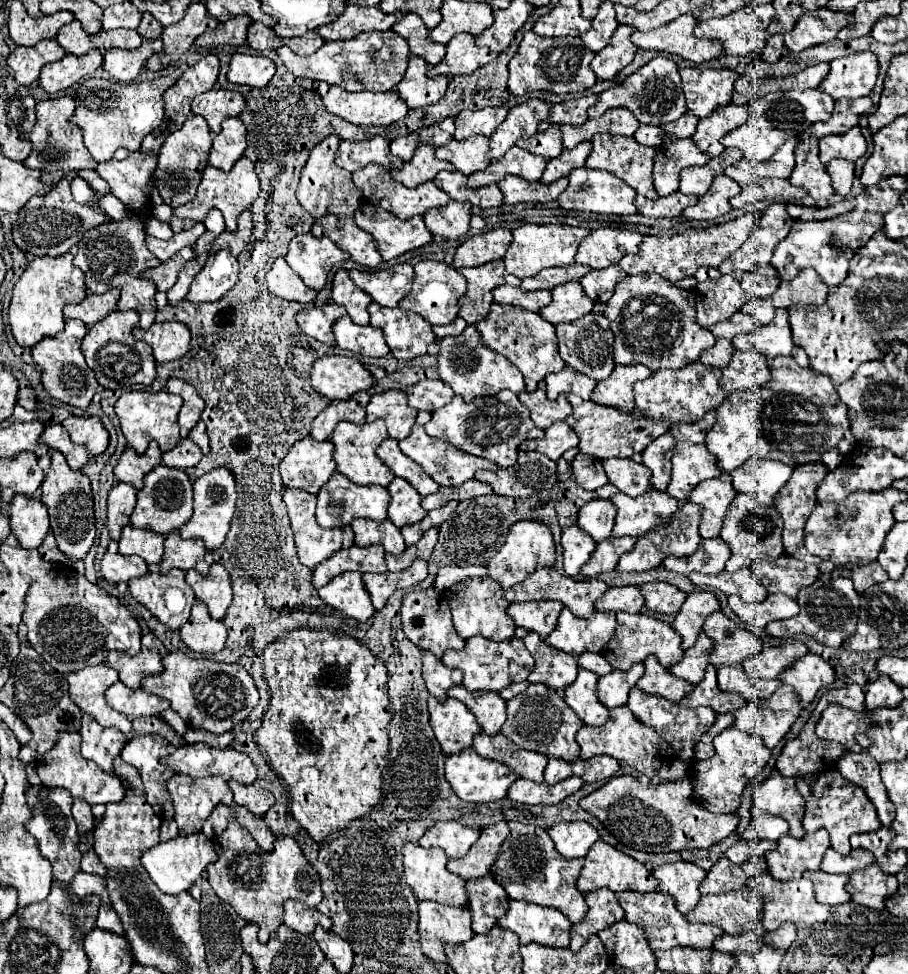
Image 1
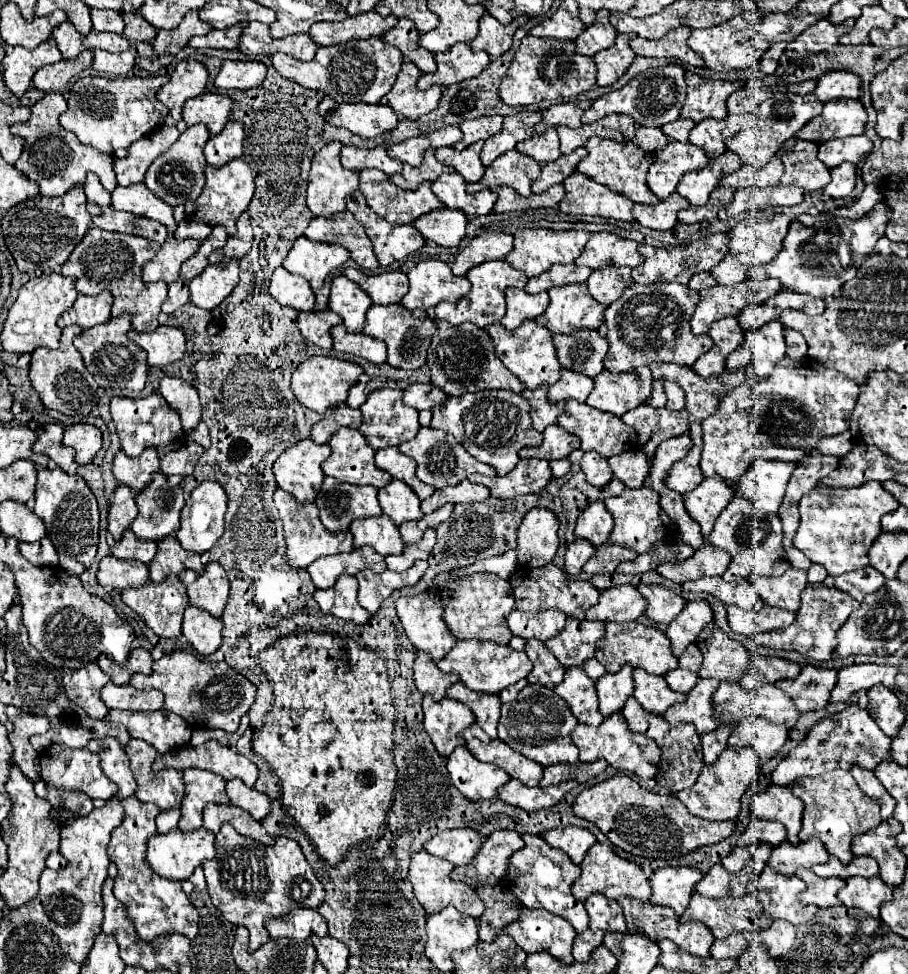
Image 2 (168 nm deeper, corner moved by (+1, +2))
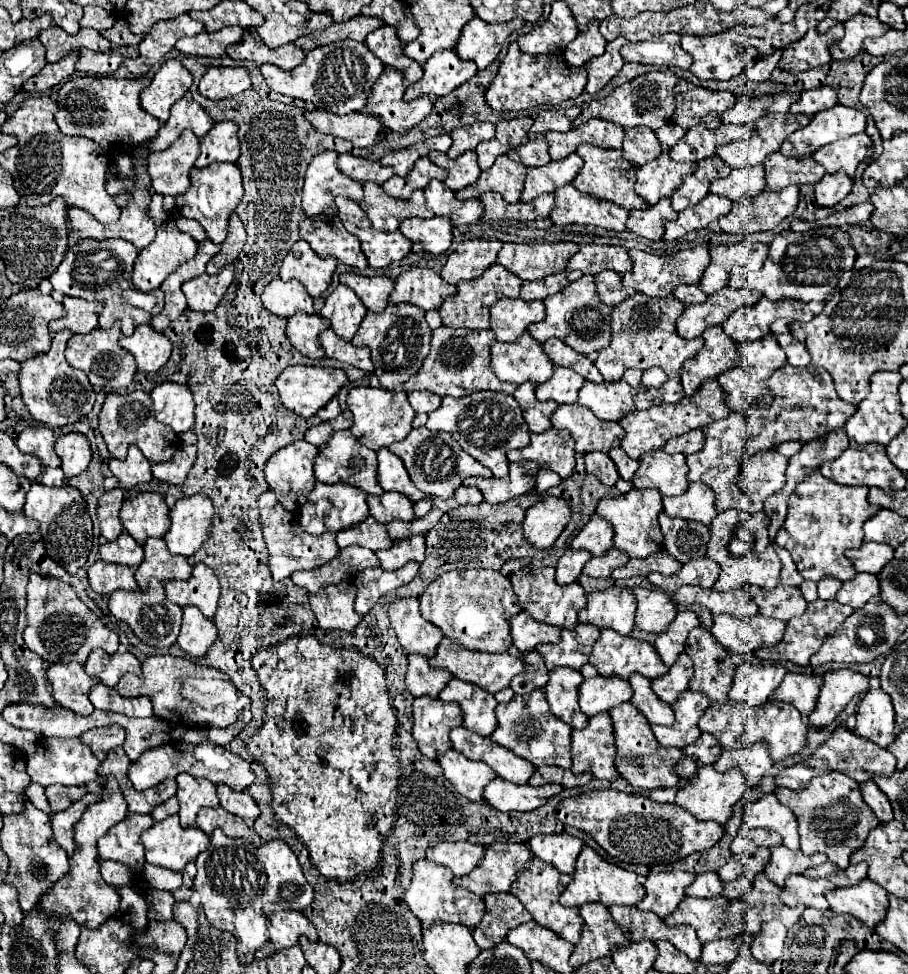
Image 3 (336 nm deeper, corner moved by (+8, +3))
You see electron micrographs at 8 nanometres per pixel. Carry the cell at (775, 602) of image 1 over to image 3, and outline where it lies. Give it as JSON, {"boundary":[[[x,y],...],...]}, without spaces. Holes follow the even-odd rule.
{"boundary":[[[730,614],[714,616],[712,636],[730,652],[752,654],[760,646],[774,646],[780,642],[786,624],[776,618],[756,614],[750,620],[740,620]]]}

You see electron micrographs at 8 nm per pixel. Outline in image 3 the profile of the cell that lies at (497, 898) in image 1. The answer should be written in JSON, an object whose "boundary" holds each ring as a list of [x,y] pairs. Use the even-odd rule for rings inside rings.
{"boundary":[[[510,892],[488,894],[484,896],[484,902],[486,902],[484,918],[474,928],[474,940],[482,950],[496,946],[506,938],[508,930],[532,920],[528,910]]]}

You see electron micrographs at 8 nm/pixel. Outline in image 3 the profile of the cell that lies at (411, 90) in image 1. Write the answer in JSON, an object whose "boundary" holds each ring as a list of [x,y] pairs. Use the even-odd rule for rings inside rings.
{"boundary":[[[386,68],[380,76],[380,82],[376,82],[376,86],[372,88],[372,94],[366,104],[368,114],[378,116],[388,130],[400,134],[406,134],[432,110],[432,100],[426,94],[406,102],[404,90],[404,74],[400,74],[400,70],[396,68]]]}

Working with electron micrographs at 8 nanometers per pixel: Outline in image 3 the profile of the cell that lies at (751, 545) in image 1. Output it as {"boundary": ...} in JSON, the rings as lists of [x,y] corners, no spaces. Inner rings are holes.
{"boundary":[[[726,510],[720,512],[710,524],[710,542],[708,542],[708,556],[716,560],[722,568],[714,588],[718,592],[732,590],[744,584],[756,584],[766,590],[772,590],[778,584],[780,574],[780,560],[776,550],[768,540],[768,524],[770,518],[760,514],[744,514],[740,510]]]}

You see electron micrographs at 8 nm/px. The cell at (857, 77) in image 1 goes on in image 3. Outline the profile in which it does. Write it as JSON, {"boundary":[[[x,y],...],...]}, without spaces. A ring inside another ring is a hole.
{"boundary":[[[818,86],[814,90],[806,90],[798,102],[792,104],[794,114],[816,114],[820,110],[832,108],[838,104],[838,94],[832,86]]]}

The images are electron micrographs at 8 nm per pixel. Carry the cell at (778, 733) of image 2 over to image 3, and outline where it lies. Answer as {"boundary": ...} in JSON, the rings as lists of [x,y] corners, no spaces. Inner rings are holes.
{"boundary":[[[758,742],[752,748],[740,748],[740,750],[722,748],[720,758],[716,760],[714,766],[720,772],[728,770],[730,766],[740,766],[746,776],[746,784],[756,786],[760,778],[772,768],[772,764],[774,760],[768,756],[768,746],[764,742]]]}

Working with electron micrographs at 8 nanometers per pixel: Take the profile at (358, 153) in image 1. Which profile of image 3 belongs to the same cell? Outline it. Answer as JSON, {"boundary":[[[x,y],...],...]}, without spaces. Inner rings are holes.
{"boundary":[[[348,152],[344,154],[338,154],[338,168],[358,180],[358,182],[366,182],[366,180],[372,180],[372,182],[378,182],[378,184],[384,184],[392,174],[392,166],[382,166],[380,162],[372,162],[372,160],[366,160],[366,158],[360,158],[360,156],[352,156]]]}

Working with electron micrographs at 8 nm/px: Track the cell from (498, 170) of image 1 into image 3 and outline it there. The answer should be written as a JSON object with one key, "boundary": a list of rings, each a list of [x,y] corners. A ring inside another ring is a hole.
{"boundary":[[[502,154],[496,158],[492,168],[480,174],[476,184],[458,190],[456,198],[468,200],[492,190],[492,192],[500,192],[506,202],[518,202],[520,192],[524,188],[524,180],[526,180],[526,168],[520,162],[514,162],[506,154]]]}

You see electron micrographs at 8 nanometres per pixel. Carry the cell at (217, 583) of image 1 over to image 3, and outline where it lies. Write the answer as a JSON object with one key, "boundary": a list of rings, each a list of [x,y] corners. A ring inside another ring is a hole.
{"boundary":[[[196,564],[188,580],[168,580],[164,588],[170,602],[178,606],[198,606],[208,618],[212,618],[218,608],[220,582],[206,564]]]}

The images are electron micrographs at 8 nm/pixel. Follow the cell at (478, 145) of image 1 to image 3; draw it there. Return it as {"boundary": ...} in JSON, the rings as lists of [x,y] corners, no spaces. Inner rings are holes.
{"boundary":[[[432,150],[428,156],[430,156],[430,160],[434,164],[444,166],[444,168],[450,170],[448,178],[444,180],[444,186],[450,188],[450,190],[454,190],[454,192],[460,190],[460,188],[466,188],[466,186],[474,184],[478,180],[478,176],[480,176],[480,168],[478,168],[476,152],[474,150],[468,150],[468,152],[464,152],[462,156],[454,158],[454,160],[448,158],[442,152],[436,152],[436,150]]]}

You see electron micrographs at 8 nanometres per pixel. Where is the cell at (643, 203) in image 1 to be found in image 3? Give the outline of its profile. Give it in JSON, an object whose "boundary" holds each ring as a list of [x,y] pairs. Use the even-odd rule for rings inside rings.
{"boundary":[[[662,198],[658,204],[650,206],[648,210],[630,210],[626,228],[642,238],[648,240],[662,240],[664,224],[674,220],[678,214],[674,212],[670,198]]]}

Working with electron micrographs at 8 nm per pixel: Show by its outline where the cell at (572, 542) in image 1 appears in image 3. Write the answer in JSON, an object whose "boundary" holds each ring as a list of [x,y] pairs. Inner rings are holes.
{"boundary":[[[566,548],[566,552],[562,554],[562,558],[556,564],[556,582],[558,584],[570,584],[576,582],[584,564],[592,558],[592,554],[588,550],[574,550],[574,548]]]}

